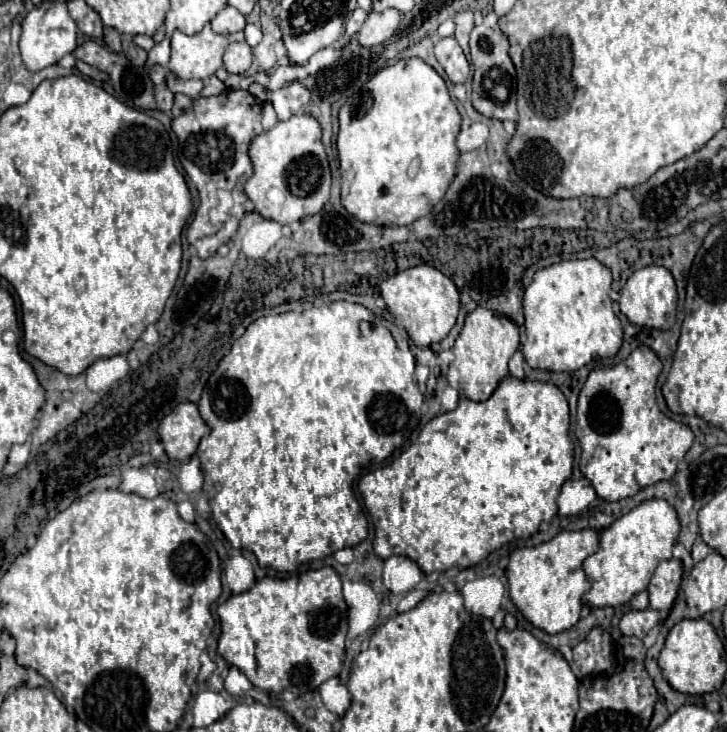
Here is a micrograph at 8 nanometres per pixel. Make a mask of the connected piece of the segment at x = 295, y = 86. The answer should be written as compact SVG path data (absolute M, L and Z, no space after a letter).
M294 80L280 90L270 92L268 100L274 104L278 120L288 120L290 116L302 112L304 106L310 102L310 90L306 84Z

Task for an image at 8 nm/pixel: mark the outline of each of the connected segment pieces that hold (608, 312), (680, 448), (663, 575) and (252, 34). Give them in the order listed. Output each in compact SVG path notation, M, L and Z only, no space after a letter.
M564 260L536 272L524 292L526 342L522 354L536 370L574 372L592 360L616 356L622 344L622 326L608 296L612 274L598 260Z
M640 346L614 368L592 370L580 390L578 420L574 428L574 434L582 446L580 472L586 476L586 480L590 480L590 484L594 484L594 490L602 500L622 500L626 496L634 496L634 492L640 492L650 484L670 480L678 468L678 462L684 458L694 442L694 434L688 426L666 418L658 410L654 390L660 370L662 364L656 354L648 346Z
M676 558L662 560L652 576L652 588L648 586L650 594L650 608L668 612L674 604L674 598L678 594L680 582L682 582L682 562Z
M246 24L244 34L246 34L246 42L248 42L252 48L258 46L258 42L262 40L262 30L260 30L258 26L254 26L254 24Z

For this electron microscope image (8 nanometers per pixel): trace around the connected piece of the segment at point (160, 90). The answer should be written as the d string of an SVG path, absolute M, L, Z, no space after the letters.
M154 86L154 98L156 98L158 108L160 108L162 112L170 112L174 94L172 94L168 88L164 88L164 86L158 86L158 88L156 88L156 86Z

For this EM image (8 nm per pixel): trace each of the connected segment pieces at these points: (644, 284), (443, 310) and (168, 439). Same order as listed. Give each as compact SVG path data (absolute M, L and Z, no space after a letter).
M646 266L636 270L626 286L620 290L620 312L636 326L648 326L656 330L670 330L676 318L676 284L672 274L662 266Z
M420 264L398 272L392 278L386 278L380 284L380 294L388 306L388 312L394 316L396 322L404 326L410 340L418 348L426 348L434 342L444 340L456 324L456 316L460 310L460 294L454 282L432 266Z
M192 402L178 404L158 426L160 440L170 460L188 460L206 432L208 426Z

